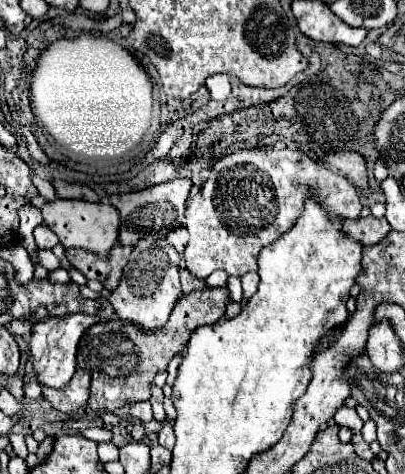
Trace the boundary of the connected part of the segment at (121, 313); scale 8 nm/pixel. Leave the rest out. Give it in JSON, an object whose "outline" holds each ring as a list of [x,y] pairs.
{"outline":[[[153,237],[139,239],[123,269],[119,287],[109,295],[109,303],[113,305],[117,317],[145,331],[153,331],[161,327],[169,319],[181,295],[179,261],[181,261],[179,253],[165,239],[153,239]]]}

